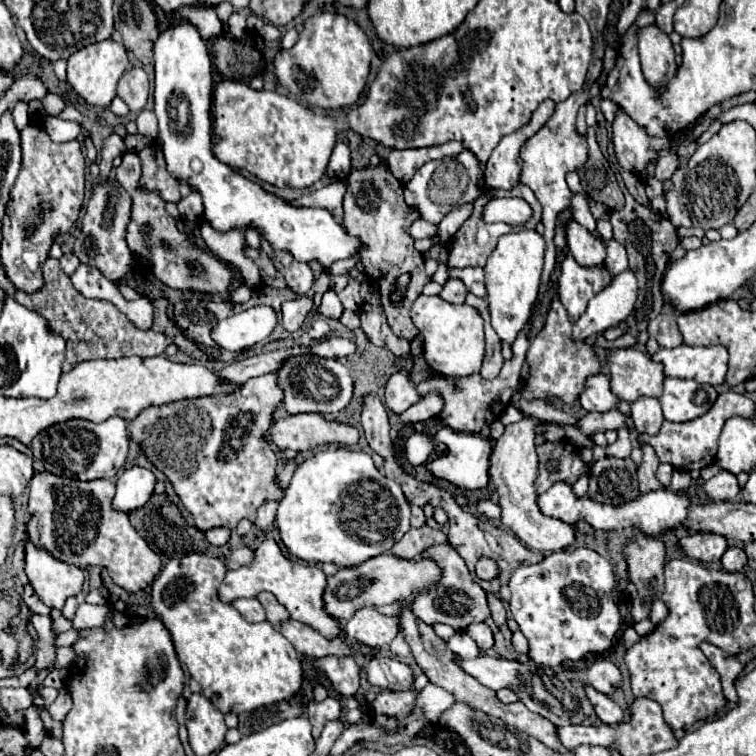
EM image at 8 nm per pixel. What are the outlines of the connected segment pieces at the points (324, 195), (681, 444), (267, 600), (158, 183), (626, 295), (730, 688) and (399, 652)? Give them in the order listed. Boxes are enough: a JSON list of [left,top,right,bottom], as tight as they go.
[[295,181,345,219],[639,389,755,471],[257,593,289,629],[139,141,191,203],[571,269,637,341],[699,641,745,703],[391,633,411,657]]

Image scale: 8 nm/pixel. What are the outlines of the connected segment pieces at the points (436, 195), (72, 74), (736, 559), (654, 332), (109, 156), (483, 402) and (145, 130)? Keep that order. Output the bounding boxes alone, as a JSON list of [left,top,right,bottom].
[[405,151,485,223],[67,39,129,107],[721,547,747,571],[647,309,683,347],[99,133,125,179],[417,325,529,433],[137,109,157,139]]

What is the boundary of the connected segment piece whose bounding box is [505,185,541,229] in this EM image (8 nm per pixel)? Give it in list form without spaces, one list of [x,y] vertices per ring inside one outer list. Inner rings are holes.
[[[515,185],[513,189],[505,191],[505,195],[507,195],[507,197],[521,197],[521,199],[525,199],[525,201],[531,205],[533,217],[525,223],[525,227],[527,227],[527,229],[535,229],[535,225],[541,221],[541,205],[539,205],[537,197],[533,195],[533,191],[531,191],[529,187],[525,187],[525,185]]]

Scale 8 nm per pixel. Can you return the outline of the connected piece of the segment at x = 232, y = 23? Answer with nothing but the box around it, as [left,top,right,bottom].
[227,13,247,39]

